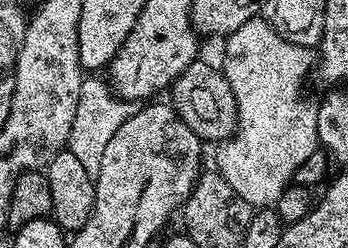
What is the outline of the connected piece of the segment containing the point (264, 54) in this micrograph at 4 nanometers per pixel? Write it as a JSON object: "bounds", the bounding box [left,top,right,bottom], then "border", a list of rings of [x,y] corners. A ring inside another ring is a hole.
{"bounds":[216,16,319,208],"border":[[[258,16],[240,25],[224,41],[225,56],[221,71],[231,85],[237,108],[237,130],[216,150],[216,169],[227,180],[231,188],[243,196],[243,200],[254,208],[274,207],[279,196],[292,183],[294,172],[308,156],[319,148],[318,114],[314,103],[302,100],[303,84],[315,66],[314,51],[303,45],[287,41],[267,18]]]}

